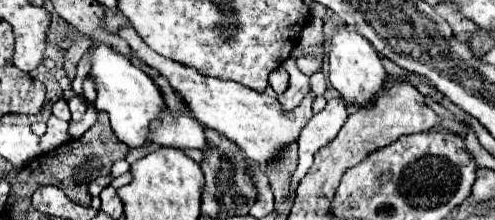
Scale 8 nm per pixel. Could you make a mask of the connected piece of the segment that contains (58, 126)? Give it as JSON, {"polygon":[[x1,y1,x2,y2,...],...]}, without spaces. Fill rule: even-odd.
{"polygon":[[51,115,49,121,47,121,47,133,41,137,43,153,57,149,65,139,65,131,67,131,67,121,61,121,55,115]]}

